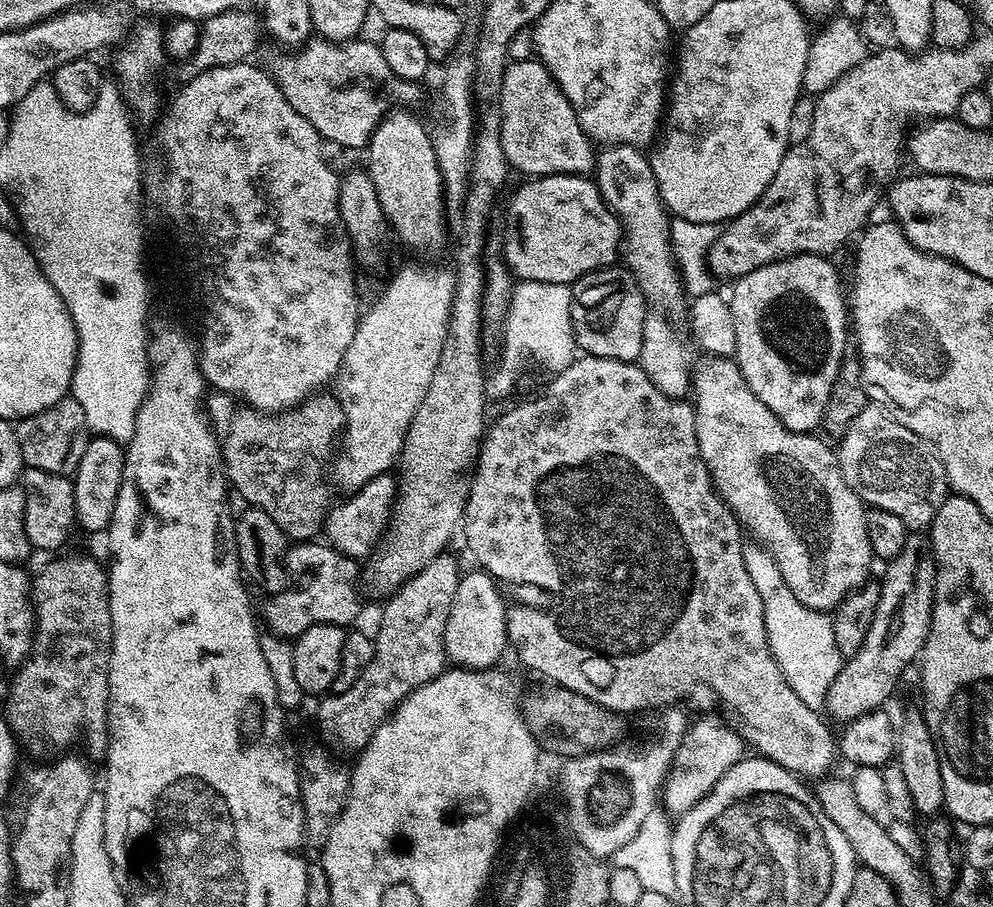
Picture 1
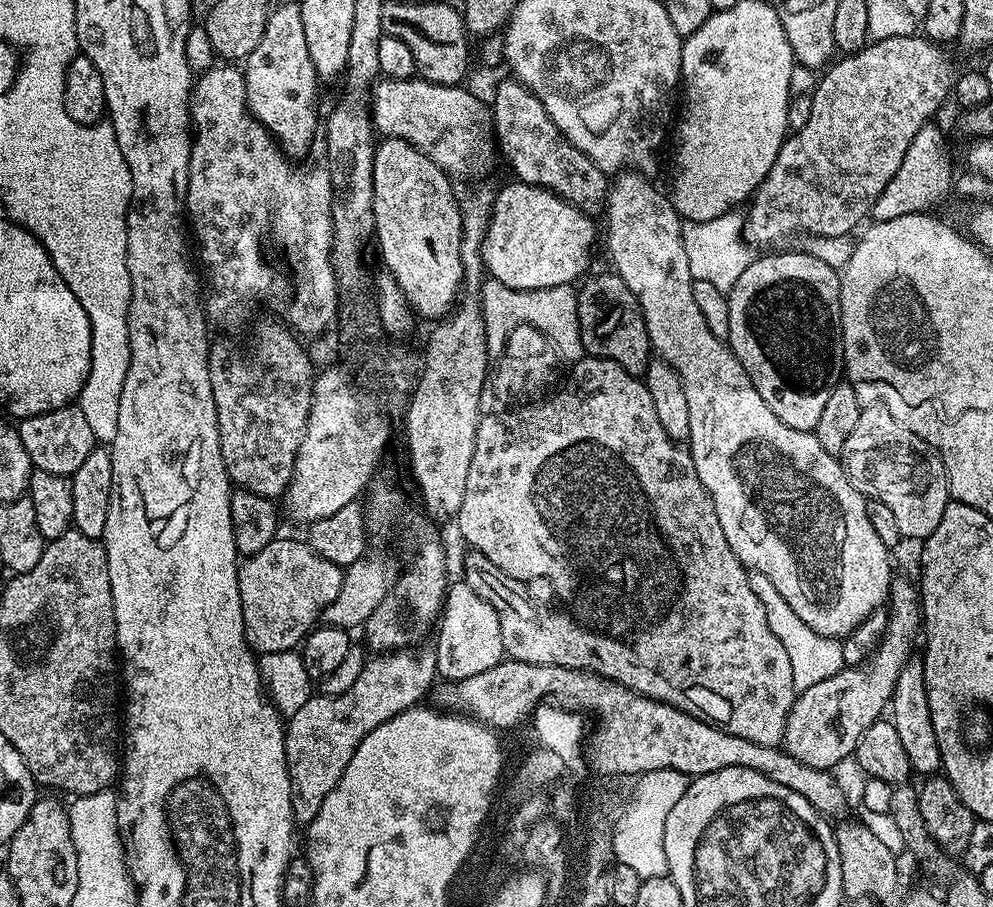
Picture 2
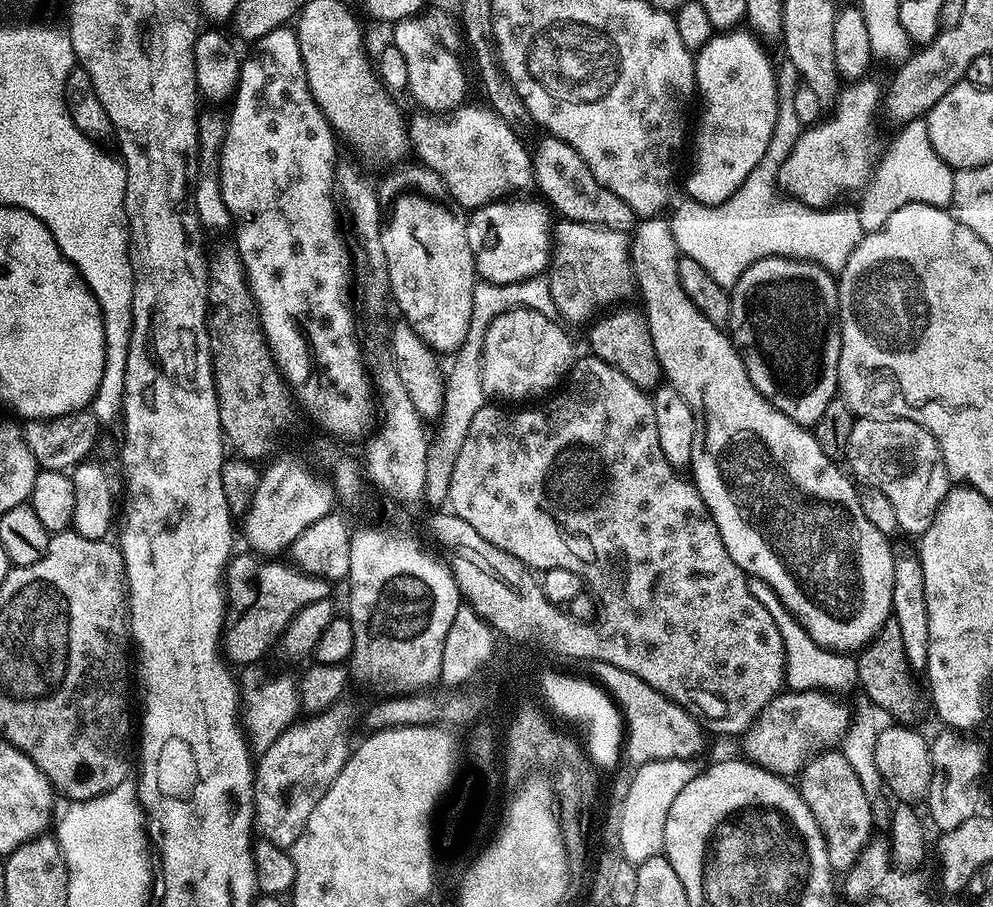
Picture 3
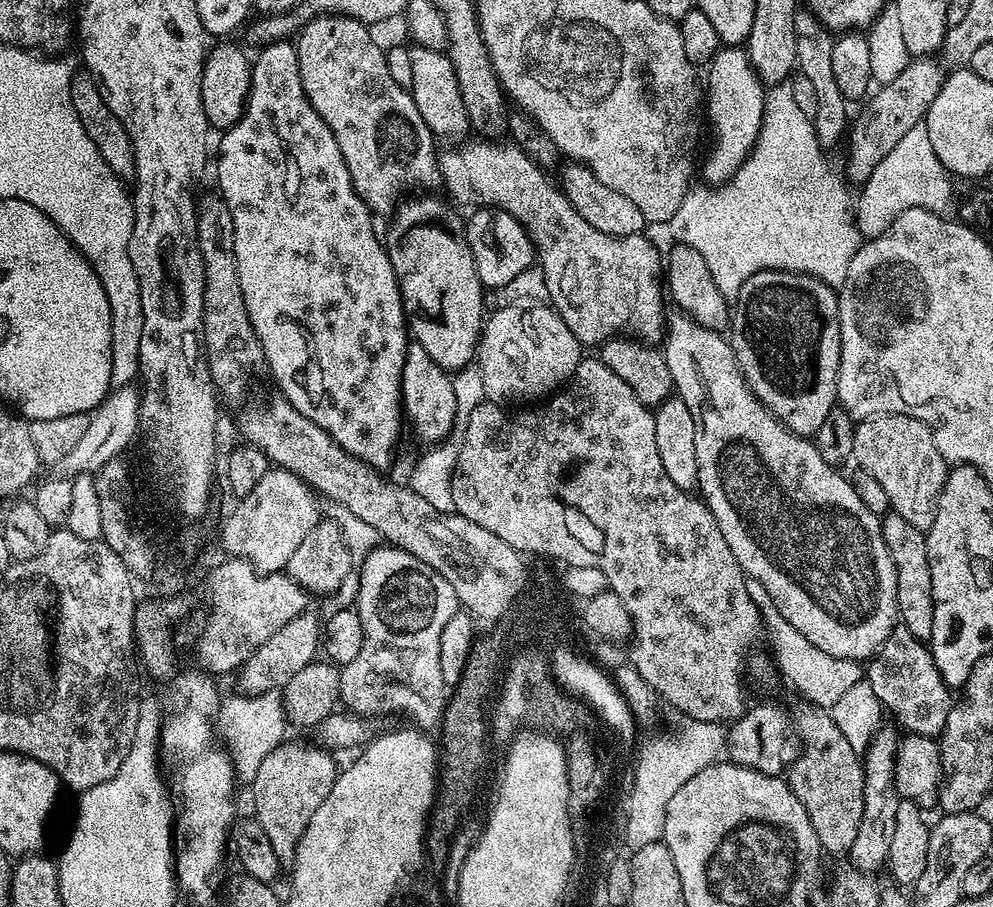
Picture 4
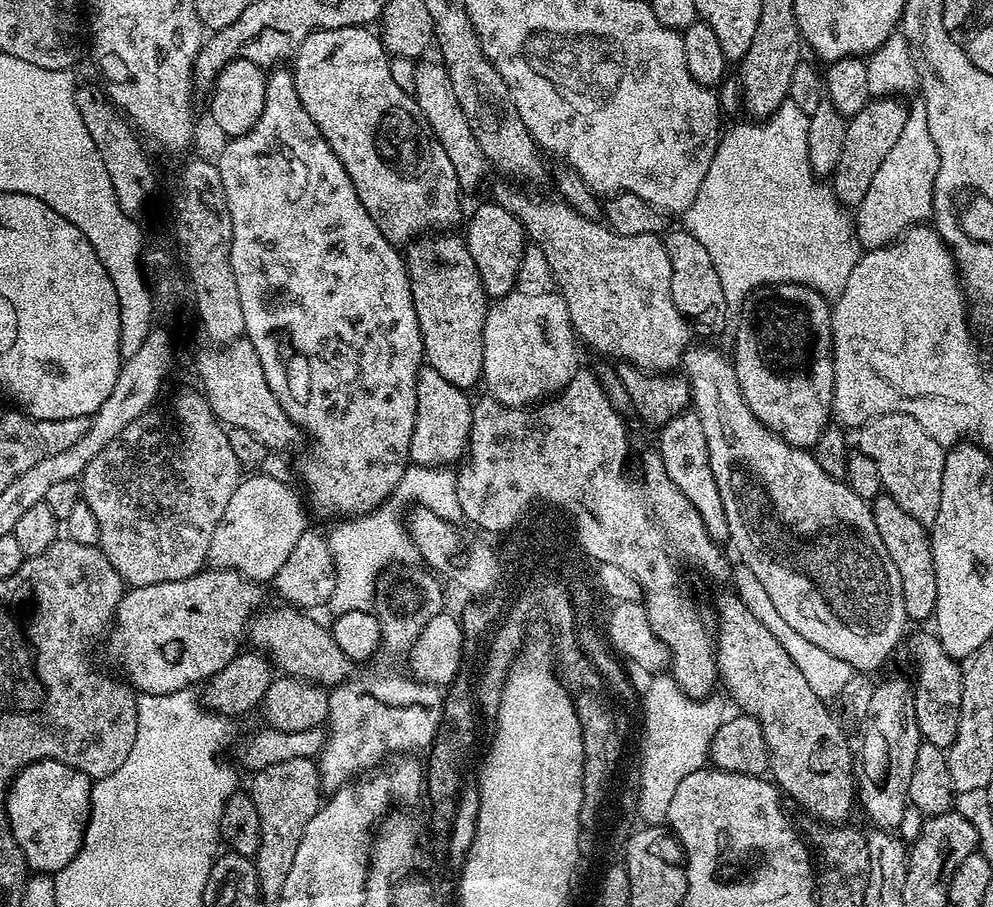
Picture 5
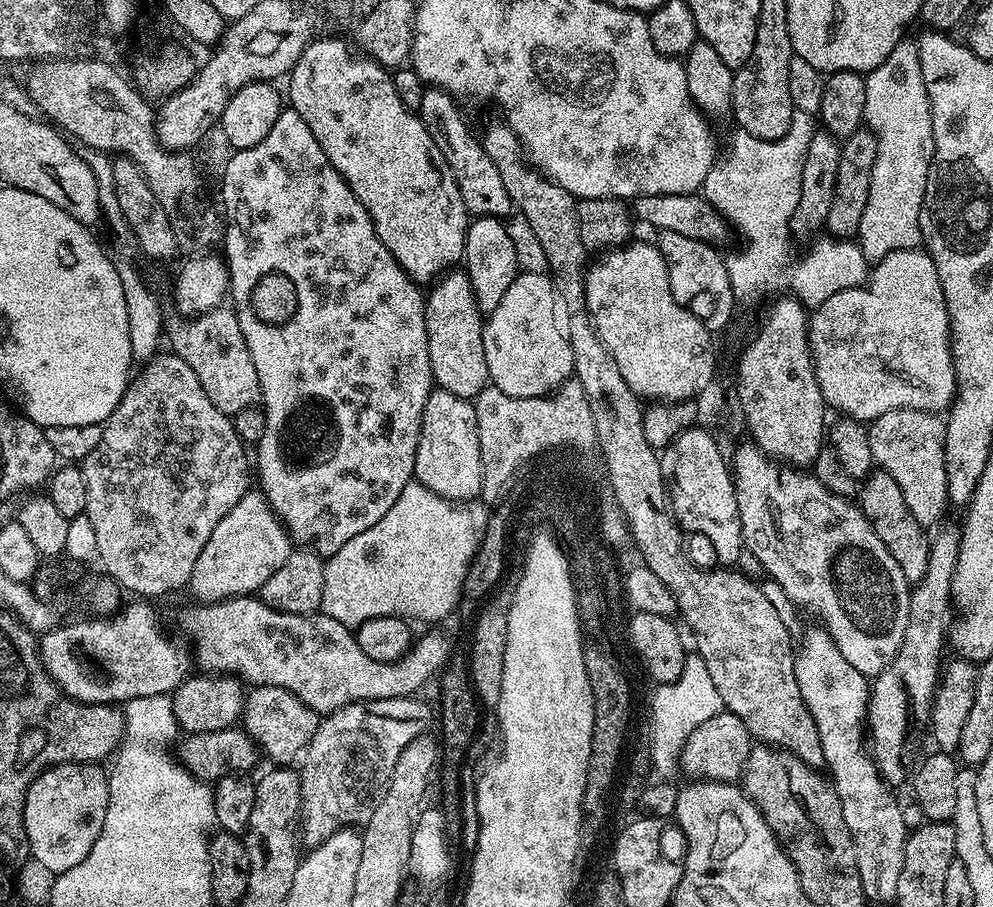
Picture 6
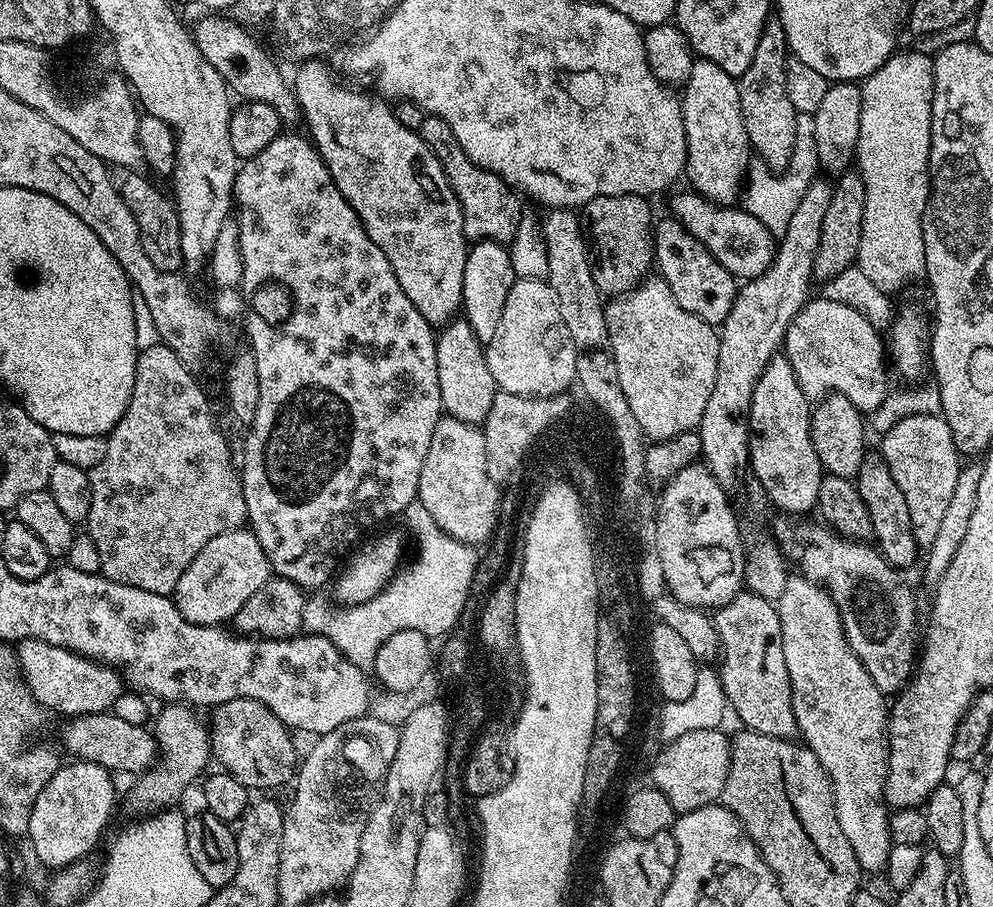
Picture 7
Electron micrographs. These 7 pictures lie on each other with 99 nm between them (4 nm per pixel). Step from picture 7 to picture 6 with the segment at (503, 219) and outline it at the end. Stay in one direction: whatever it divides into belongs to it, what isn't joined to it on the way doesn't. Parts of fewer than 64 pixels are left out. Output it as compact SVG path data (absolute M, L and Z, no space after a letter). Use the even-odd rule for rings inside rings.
M428 86L422 94L422 104L418 115L426 126L426 130L434 138L438 150L442 150L446 162L452 168L454 178L458 182L458 190L462 194L462 202L467 206L469 213L473 217L507 217L513 211L512 199L510 194L506 194L506 186L502 186L498 166L490 162L490 154L486 154L483 143L477 137L476 140L472 137L472 132L468 129L459 106L461 107L457 97L449 95L441 88Z

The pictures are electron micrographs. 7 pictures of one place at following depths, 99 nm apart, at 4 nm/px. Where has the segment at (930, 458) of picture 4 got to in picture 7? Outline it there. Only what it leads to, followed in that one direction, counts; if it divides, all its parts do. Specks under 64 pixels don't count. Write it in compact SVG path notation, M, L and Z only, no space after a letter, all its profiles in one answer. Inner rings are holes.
M914 414L898 421L883 433L881 440L884 441L878 448L879 455L883 456L886 466L890 466L890 474L894 474L894 482L898 482L898 490L902 490L906 498L917 545L926 550L938 534L938 526L946 514L950 494L954 494L954 486L958 486L962 467L962 457L956 449L950 426L940 414Z

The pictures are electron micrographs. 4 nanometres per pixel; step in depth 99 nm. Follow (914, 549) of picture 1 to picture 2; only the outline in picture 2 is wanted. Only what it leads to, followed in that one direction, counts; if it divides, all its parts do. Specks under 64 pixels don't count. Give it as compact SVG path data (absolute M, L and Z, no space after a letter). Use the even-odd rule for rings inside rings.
M897 575L892 581L892 587L888 590L888 600L890 601L887 605L888 625L884 631L884 637L879 640L867 661L859 666L845 666L838 674L803 689L797 695L788 715L782 747L794 758L798 758L798 762L825 770L835 769L835 764L842 763L847 756L849 759L855 753L862 734L866 734L869 726L885 715L892 699L894 682L898 682L898 674L904 668L904 663L908 661L909 656L913 655L912 643L918 640L922 632L920 589L913 581L911 584L906 577Z

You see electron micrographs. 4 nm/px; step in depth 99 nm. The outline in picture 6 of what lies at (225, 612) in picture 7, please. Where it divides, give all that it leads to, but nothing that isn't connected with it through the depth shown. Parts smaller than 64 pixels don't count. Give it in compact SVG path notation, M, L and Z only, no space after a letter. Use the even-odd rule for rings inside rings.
M250 490L238 506L234 506L234 510L230 510L218 526L214 526L210 542L202 546L202 554L198 554L198 562L194 562L190 592L205 605L217 604L219 600L228 600L231 596L259 593L266 578L284 565L293 550L293 541L276 517L276 511L268 505L263 492Z

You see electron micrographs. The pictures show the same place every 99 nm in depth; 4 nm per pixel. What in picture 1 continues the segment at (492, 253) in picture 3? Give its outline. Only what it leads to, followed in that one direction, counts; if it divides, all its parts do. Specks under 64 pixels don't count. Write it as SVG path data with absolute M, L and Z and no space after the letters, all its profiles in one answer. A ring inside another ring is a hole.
M537 176L524 182L508 204L508 233L502 258L513 277L534 282L573 285L587 272L598 272L617 263L622 252L620 217L610 211L595 179L588 176Z

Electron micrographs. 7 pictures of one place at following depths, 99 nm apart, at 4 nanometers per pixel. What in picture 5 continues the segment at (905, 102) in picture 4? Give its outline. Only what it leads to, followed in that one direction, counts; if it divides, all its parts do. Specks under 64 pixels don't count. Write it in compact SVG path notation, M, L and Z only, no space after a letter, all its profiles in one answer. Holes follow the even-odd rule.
M872 98L864 109L859 110L856 116L848 120L846 126L846 139L842 146L842 158L838 158L836 171L830 177L830 187L832 193L836 195L836 201L843 204L845 209L855 210L866 198L866 190L870 190L870 182L874 174L878 174L878 166L886 162L886 154L894 150L894 142L898 142L898 137L902 134L902 126L906 126L909 105L903 104L900 98Z

